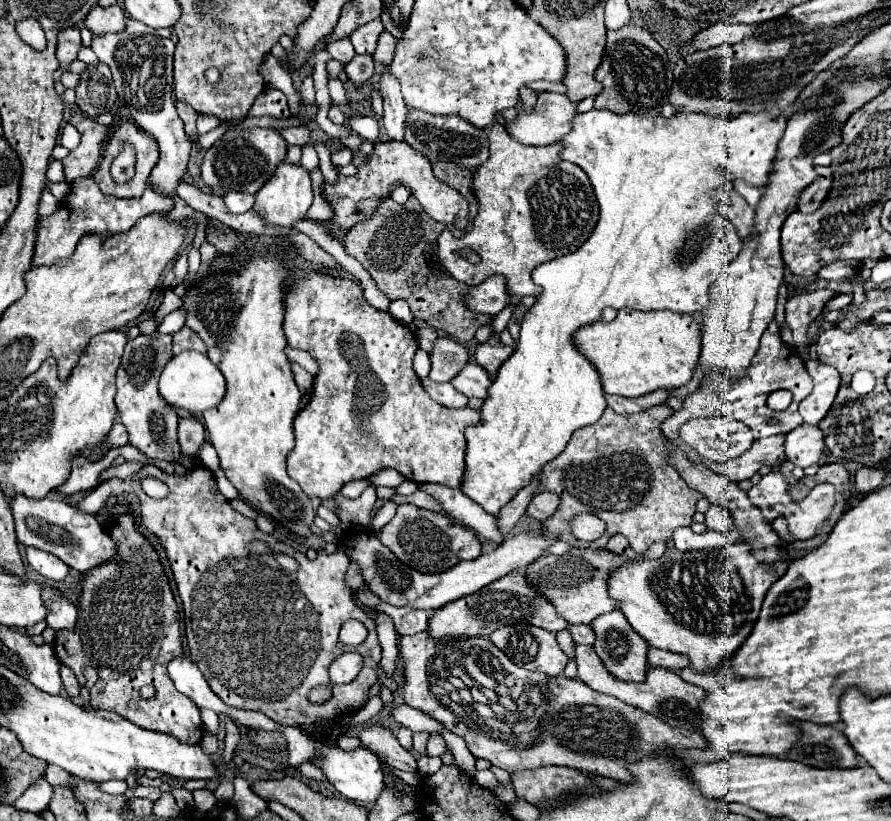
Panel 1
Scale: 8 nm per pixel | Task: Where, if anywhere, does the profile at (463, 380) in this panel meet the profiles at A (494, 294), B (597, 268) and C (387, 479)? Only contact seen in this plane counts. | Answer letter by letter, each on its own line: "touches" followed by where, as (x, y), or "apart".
A: apart
B: touches (487, 389)
C: apart

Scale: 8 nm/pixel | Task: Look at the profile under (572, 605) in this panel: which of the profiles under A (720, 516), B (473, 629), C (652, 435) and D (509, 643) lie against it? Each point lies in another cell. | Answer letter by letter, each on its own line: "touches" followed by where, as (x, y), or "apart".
A: apart
B: touches (545, 597)
C: touches (588, 547)
D: apart

